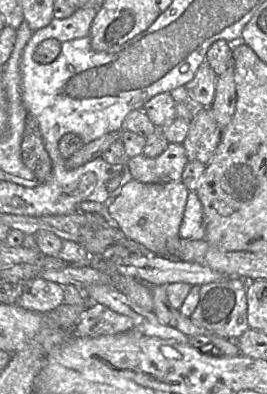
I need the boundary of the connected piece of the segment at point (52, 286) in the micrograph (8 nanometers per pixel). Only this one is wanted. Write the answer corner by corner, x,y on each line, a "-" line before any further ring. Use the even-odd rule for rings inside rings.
36,277
25,281
23,293
18,301
20,307
46,314
64,303
64,286

